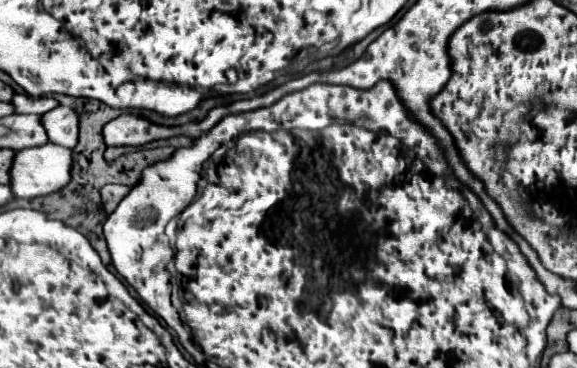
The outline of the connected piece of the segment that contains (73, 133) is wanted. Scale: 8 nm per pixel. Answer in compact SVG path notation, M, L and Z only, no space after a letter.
M54 107L54 111L48 111L40 117L48 139L56 145L72 149L78 143L78 115L70 107Z

